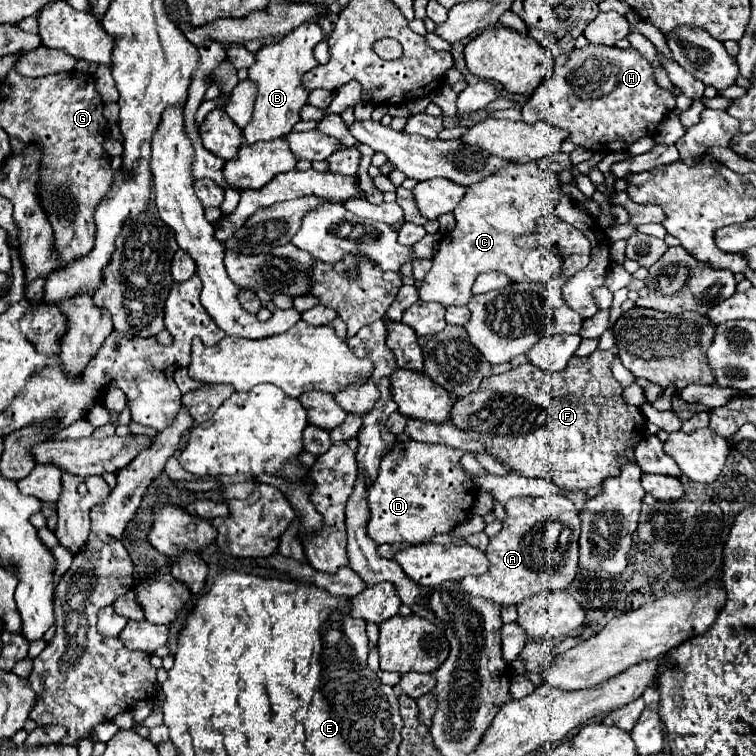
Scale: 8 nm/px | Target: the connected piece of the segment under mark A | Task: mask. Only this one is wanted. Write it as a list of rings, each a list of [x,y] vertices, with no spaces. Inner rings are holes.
[[[545,494],[535,498],[531,496],[511,498],[505,504],[503,528],[497,536],[489,540],[489,548],[485,550],[491,562],[489,570],[481,576],[465,576],[461,580],[461,588],[467,594],[493,600],[499,606],[519,604],[527,596],[539,594],[545,588],[565,588],[575,578],[575,572],[577,572],[579,528],[581,528],[581,520],[573,502],[561,494]],[[551,522],[561,524],[563,530],[557,538],[555,548],[547,552],[543,548],[543,538]],[[535,546],[539,546],[539,552],[535,552]]]

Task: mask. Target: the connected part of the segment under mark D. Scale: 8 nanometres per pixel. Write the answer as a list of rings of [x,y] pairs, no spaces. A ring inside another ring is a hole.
[[[397,442],[391,452],[381,458],[377,480],[369,488],[371,518],[367,524],[369,536],[377,544],[423,544],[435,534],[447,534],[457,524],[467,520],[475,502],[475,484],[463,472],[459,458],[461,450],[425,442]]]

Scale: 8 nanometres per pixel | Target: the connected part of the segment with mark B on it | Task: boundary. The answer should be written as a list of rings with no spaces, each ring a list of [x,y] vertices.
[[[305,22],[293,32],[289,32],[281,42],[265,46],[257,52],[255,66],[249,68],[249,78],[257,84],[257,100],[251,122],[243,128],[247,144],[259,140],[275,140],[287,136],[293,126],[301,120],[301,108],[307,104],[309,90],[303,88],[303,76],[317,66],[313,58],[313,48],[323,40],[323,30],[315,22]]]

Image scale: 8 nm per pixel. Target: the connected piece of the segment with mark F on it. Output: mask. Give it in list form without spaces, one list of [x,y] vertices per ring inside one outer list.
[[[595,350],[585,358],[573,356],[565,372],[557,374],[549,374],[533,364],[523,364],[505,374],[489,376],[475,394],[455,402],[451,410],[451,422],[473,436],[473,440],[483,442],[495,458],[523,476],[545,478],[565,490],[587,490],[591,486],[599,486],[605,478],[621,474],[619,456],[635,462],[633,450],[643,436],[647,436],[647,420],[643,412],[637,406],[625,404],[621,398],[623,388],[611,374],[611,360],[611,350]]]

